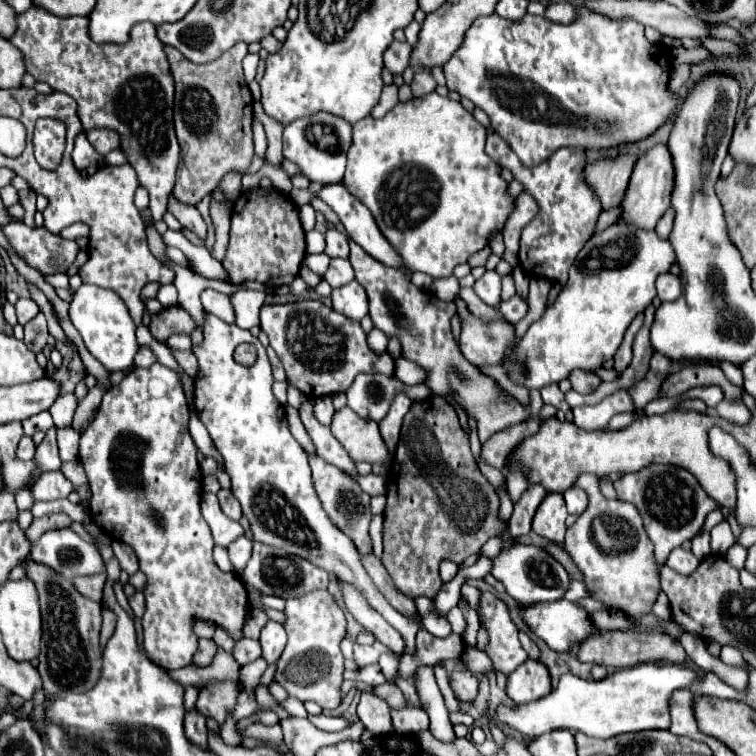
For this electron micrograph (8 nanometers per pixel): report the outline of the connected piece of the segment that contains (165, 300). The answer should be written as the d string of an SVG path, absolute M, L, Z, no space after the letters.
M174 284L160 286L160 290L158 290L158 300L162 302L164 308L168 308L168 306L176 306L178 302L176 302L176 288L174 288Z

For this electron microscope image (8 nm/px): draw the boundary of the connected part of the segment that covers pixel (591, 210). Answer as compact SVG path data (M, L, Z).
M492 132L486 142L486 154L492 160L500 162L502 168L512 170L514 180L522 182L524 190L530 192L540 206L538 216L522 230L520 252L518 252L520 268L528 276L536 276L536 278L542 276L564 286L568 280L568 268L576 260L582 246L594 236L596 222L602 212L600 198L596 196L594 188L586 182L584 150L574 146L564 146L556 150L556 154L552 154L552 158L544 160L542 164L524 166L520 158L500 138L500 134Z

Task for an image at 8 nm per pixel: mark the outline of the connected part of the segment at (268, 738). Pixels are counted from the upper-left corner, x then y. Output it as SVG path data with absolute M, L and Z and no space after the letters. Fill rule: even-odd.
M258 722L248 726L245 730L240 730L238 734L242 738L252 737L264 742L283 742L283 733L279 723L274 726L265 726Z

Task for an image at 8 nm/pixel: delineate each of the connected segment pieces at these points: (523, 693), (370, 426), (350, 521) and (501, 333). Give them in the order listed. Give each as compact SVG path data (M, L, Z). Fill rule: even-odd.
M528 660L524 666L518 666L506 682L506 694L516 706L540 700L550 690L548 668L538 660Z
M348 406L334 412L330 428L354 462L370 462L370 464L392 462L392 456L386 450L384 440L380 440L378 424L360 418Z
M308 456L310 460L310 468L312 468L312 482L314 482L314 488L316 488L316 494L318 494L318 500L324 508L326 514L336 514L336 522L338 522L338 528L340 530L348 530L348 536L350 538L360 538L360 542L364 542L366 546L370 546L370 534L368 534L368 526L370 526L370 520L372 520L372 512L370 512L370 496L358 486L358 482L342 472L340 468L324 462L322 458L318 456Z
M460 298L456 300L456 306L458 314L464 316L460 336L460 352L464 354L464 358L478 368L486 364L500 364L504 350L514 338L514 326L508 326L508 322L504 320L484 324L468 312L464 300Z

